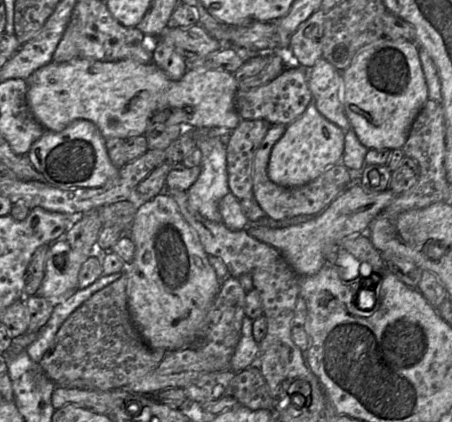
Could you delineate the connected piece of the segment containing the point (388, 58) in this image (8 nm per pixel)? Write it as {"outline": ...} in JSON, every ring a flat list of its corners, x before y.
{"outline":[[383,37,364,46,351,64,341,72,342,104,351,130,367,149,401,149,411,125,426,103,428,88,419,58,419,47,414,41,391,40]]}

